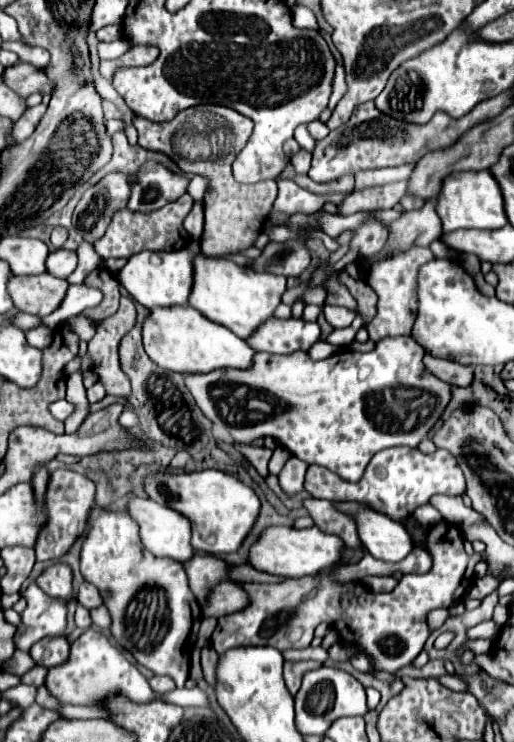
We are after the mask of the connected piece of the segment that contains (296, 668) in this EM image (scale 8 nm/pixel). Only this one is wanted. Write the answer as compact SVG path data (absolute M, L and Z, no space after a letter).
M285 662L283 666L283 678L285 678L285 684L287 684L287 690L295 696L299 686L301 686L301 678L305 672L309 670L317 670L319 666L323 666L321 662Z

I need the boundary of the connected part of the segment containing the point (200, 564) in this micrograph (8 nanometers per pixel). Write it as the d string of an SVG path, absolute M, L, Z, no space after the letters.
M195 552L195 558L191 562L183 562L183 568L189 576L189 586L199 602L203 602L209 594L209 588L227 580L229 564L225 564L221 558L211 554L199 554Z

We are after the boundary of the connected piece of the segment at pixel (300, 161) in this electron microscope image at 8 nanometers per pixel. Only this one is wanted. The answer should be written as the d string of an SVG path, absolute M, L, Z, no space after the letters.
M301 148L297 154L291 156L291 162L293 162L293 166L295 166L297 172L307 174L307 170L309 170L309 166L311 166L311 152L307 152L307 150Z

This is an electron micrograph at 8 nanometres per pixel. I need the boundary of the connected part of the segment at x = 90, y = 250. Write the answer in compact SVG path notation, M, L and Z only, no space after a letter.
M81 242L77 246L77 256L79 256L79 266L71 272L71 276L67 276L69 284L81 284L85 280L85 276L95 270L101 262L101 256L95 252L95 248L89 242Z

